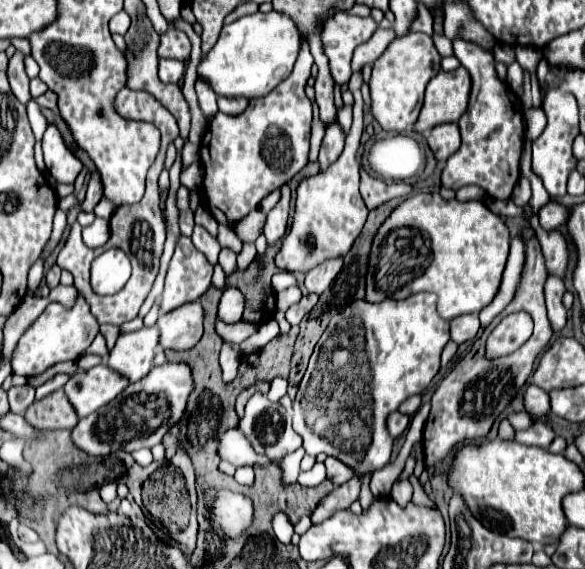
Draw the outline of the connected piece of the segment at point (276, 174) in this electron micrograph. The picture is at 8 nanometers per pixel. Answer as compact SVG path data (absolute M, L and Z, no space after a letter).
M303 41L295 69L285 81L281 81L281 85L277 85L269 95L257 97L257 101L249 101L241 115L227 117L225 113L217 113L209 123L199 155L205 171L203 187L207 205L217 223L233 227L249 211L255 211L265 195L279 189L283 183L289 183L293 175L309 163L313 109L305 95L305 83L311 65L313 57L307 41Z

